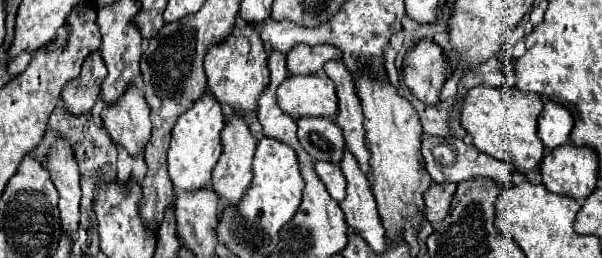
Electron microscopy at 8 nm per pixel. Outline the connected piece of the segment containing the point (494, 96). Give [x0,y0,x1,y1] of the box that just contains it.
[460,86,542,174]

